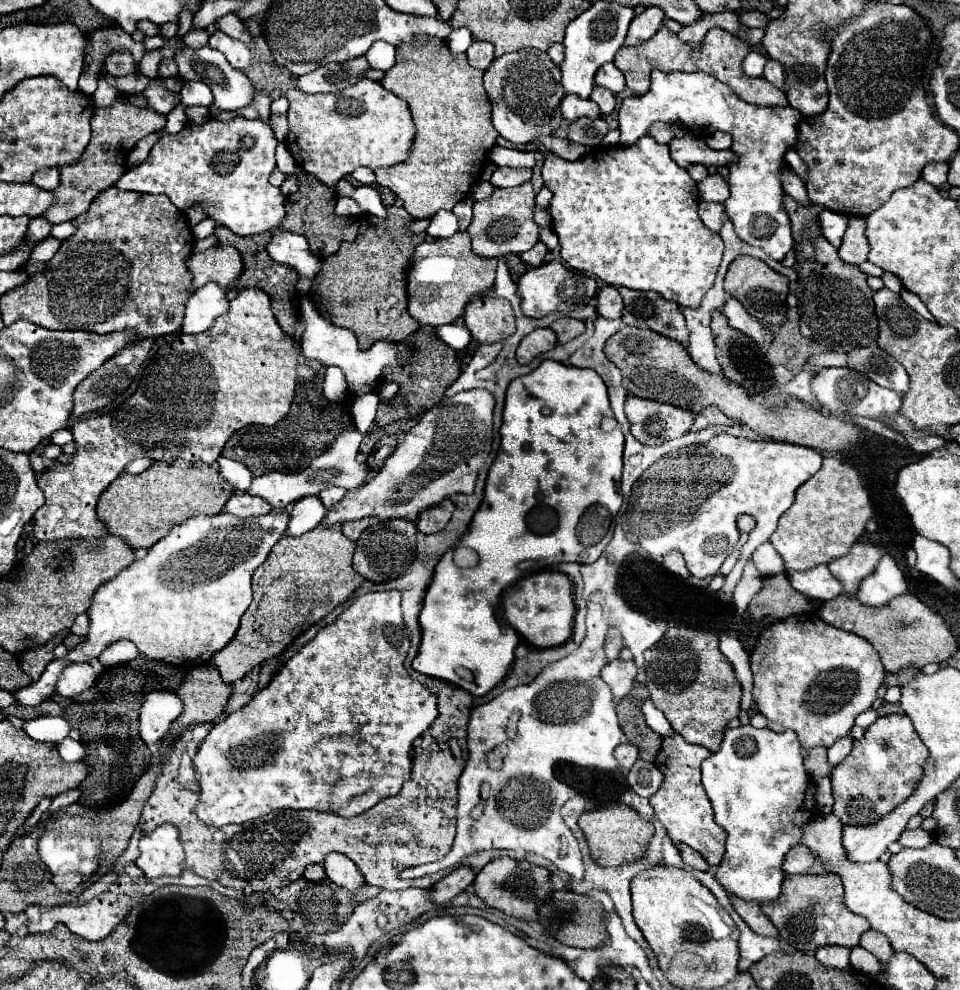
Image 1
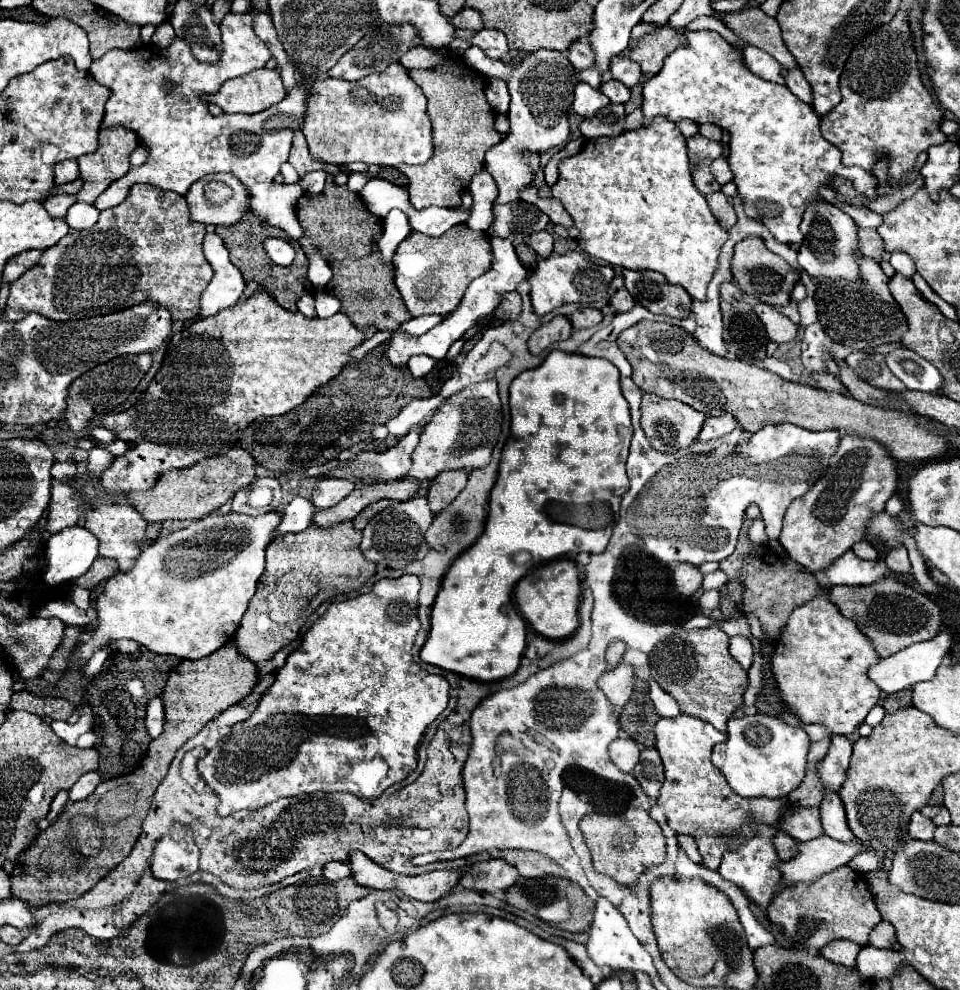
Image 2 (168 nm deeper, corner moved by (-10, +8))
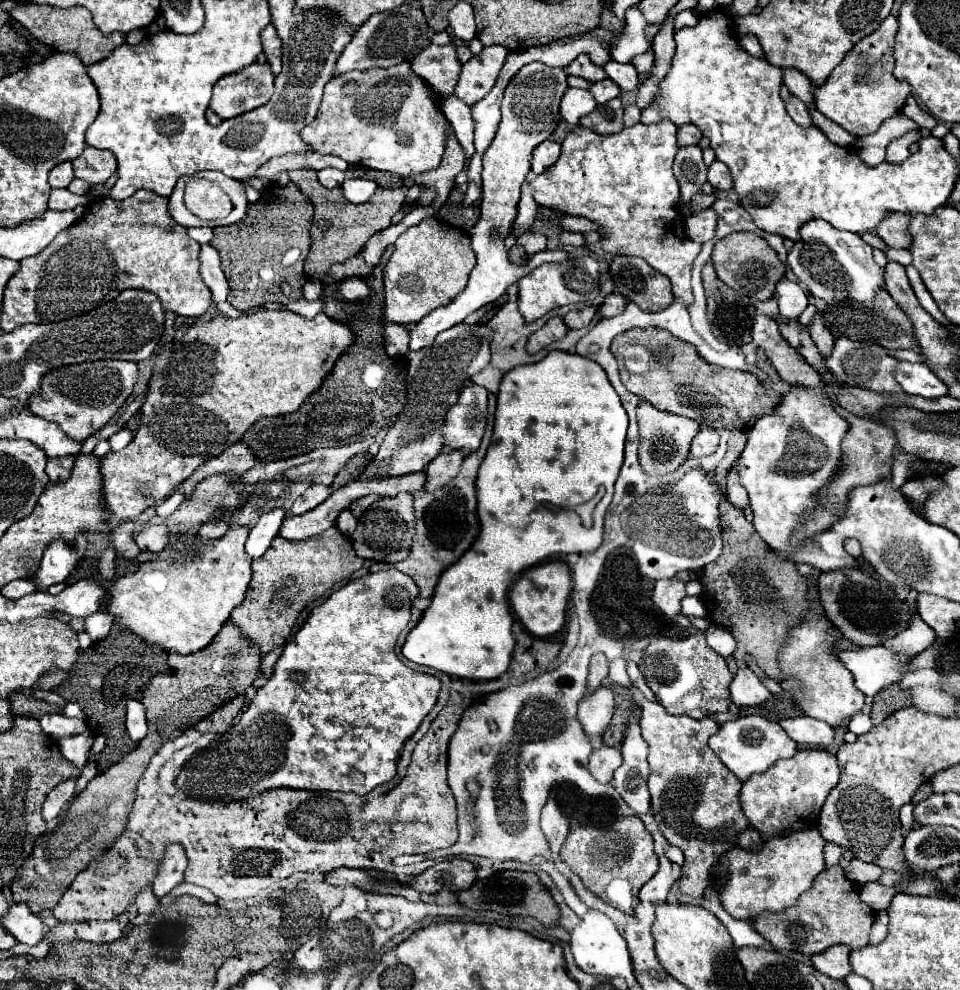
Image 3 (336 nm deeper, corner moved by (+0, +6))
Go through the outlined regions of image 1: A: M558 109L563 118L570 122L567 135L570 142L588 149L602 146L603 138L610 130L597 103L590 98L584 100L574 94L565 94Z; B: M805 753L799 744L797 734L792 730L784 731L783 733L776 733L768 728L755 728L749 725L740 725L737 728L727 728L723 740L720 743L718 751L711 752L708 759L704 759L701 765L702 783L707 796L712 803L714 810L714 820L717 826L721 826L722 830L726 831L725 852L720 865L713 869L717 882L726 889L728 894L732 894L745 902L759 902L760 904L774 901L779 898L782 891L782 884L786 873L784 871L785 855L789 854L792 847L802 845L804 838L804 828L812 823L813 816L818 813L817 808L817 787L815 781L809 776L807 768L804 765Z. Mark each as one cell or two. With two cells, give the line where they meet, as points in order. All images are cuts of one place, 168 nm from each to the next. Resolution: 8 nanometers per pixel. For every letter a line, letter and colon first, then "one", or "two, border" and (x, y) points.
A: two, border (601, 118), (593, 119), (588, 116), (581, 116), (570, 122)
B: one

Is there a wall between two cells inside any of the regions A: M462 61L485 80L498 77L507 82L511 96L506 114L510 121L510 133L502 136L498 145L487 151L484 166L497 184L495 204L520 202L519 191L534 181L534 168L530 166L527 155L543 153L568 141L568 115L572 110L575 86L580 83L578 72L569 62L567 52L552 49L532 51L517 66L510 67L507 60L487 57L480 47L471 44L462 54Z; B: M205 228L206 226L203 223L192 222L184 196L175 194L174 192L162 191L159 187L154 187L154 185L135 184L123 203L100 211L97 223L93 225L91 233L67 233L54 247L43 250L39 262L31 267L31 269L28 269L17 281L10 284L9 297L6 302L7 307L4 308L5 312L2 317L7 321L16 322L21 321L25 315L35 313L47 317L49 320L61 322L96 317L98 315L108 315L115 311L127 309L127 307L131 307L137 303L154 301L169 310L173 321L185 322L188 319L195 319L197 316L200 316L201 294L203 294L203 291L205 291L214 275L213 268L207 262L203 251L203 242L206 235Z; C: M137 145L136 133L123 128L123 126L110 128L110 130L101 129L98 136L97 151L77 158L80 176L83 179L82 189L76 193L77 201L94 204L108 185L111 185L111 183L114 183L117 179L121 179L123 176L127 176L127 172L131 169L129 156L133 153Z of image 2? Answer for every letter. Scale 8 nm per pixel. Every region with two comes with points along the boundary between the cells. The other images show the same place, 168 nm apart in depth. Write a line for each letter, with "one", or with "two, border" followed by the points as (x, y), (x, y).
A: one
B: one
C: one

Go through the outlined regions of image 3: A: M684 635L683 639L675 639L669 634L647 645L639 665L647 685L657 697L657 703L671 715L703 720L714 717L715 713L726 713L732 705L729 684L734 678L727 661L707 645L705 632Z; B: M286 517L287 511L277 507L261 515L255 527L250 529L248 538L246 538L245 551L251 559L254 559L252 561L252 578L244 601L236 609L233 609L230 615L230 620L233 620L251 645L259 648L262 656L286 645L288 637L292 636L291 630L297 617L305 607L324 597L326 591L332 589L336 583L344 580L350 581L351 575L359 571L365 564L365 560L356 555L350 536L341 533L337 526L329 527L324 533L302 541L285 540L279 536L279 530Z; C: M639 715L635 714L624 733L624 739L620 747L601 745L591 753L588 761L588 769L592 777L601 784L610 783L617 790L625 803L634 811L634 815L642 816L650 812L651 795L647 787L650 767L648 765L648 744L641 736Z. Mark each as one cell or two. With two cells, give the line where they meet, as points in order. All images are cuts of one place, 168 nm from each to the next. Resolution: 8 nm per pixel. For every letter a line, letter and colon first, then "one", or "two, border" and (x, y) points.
A: one
B: two, border (278, 533), (272, 539), (270, 545), (254, 560)
C: two, border (620, 747), (622, 761), (614, 771), (610, 782)

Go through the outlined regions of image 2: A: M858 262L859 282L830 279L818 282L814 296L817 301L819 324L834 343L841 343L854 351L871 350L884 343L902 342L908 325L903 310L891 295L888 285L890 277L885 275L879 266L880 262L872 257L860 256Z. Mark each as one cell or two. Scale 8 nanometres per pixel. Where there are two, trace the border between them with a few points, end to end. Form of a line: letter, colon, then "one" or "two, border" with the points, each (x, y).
A: one

